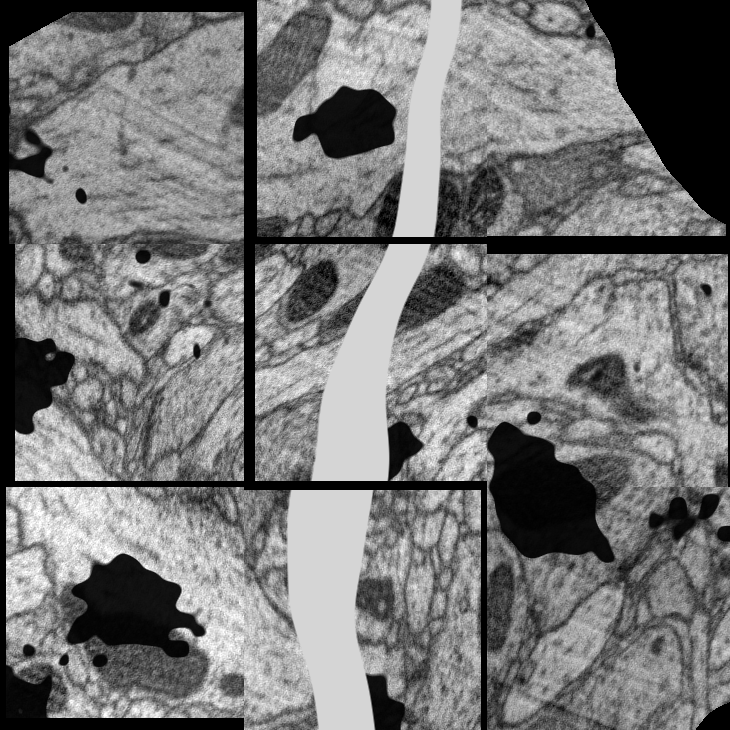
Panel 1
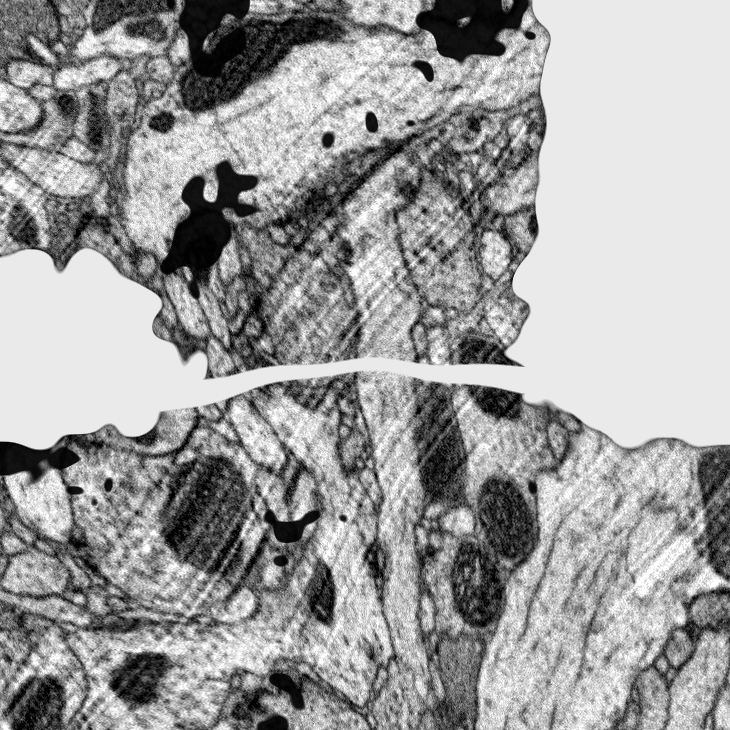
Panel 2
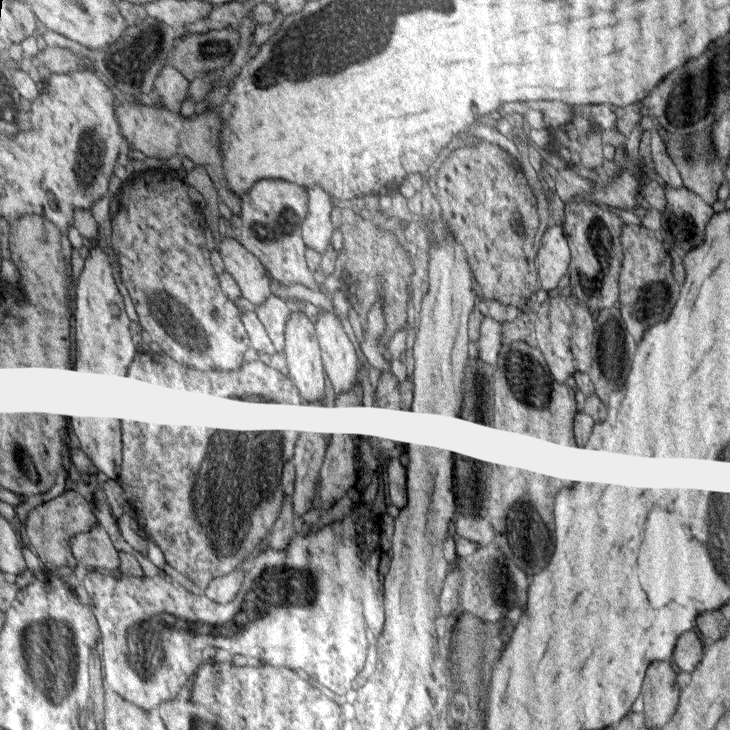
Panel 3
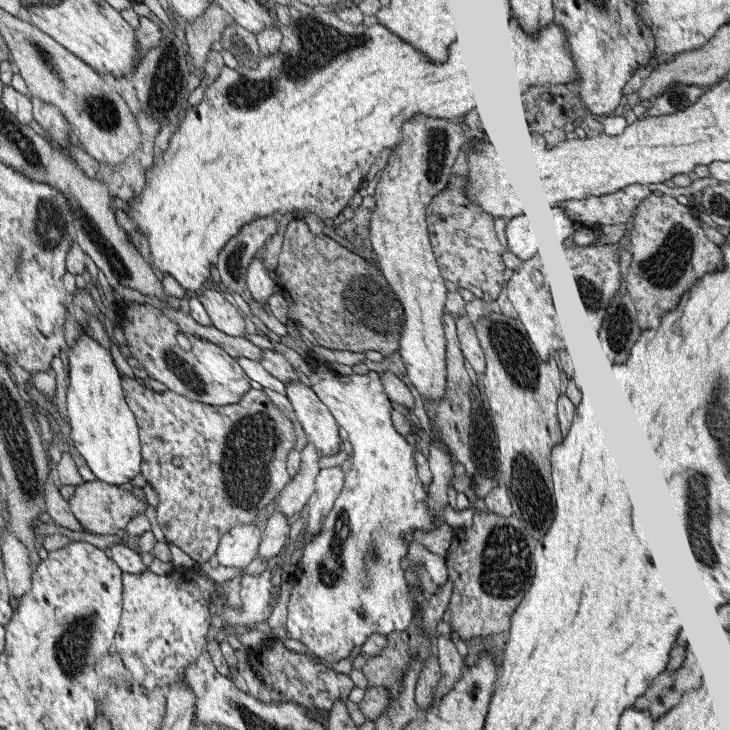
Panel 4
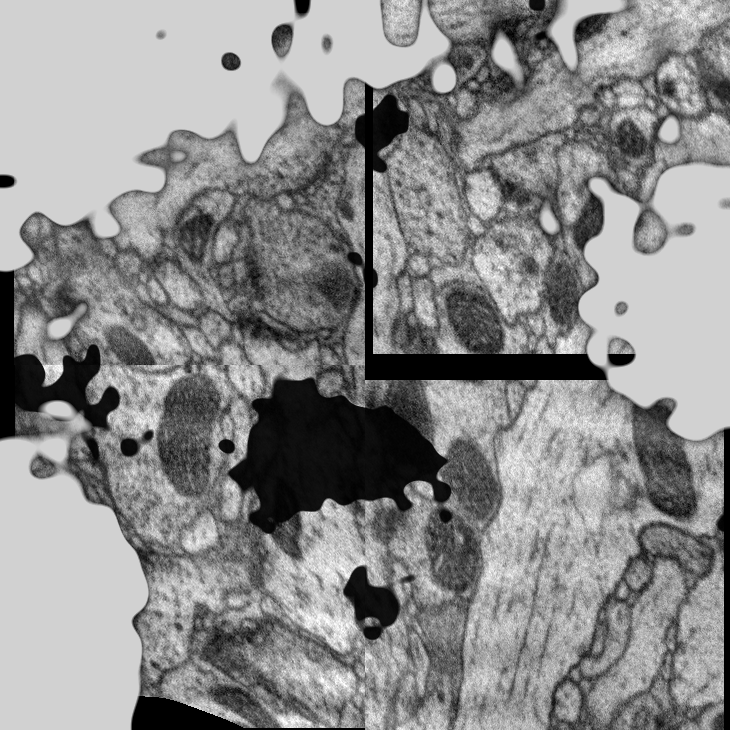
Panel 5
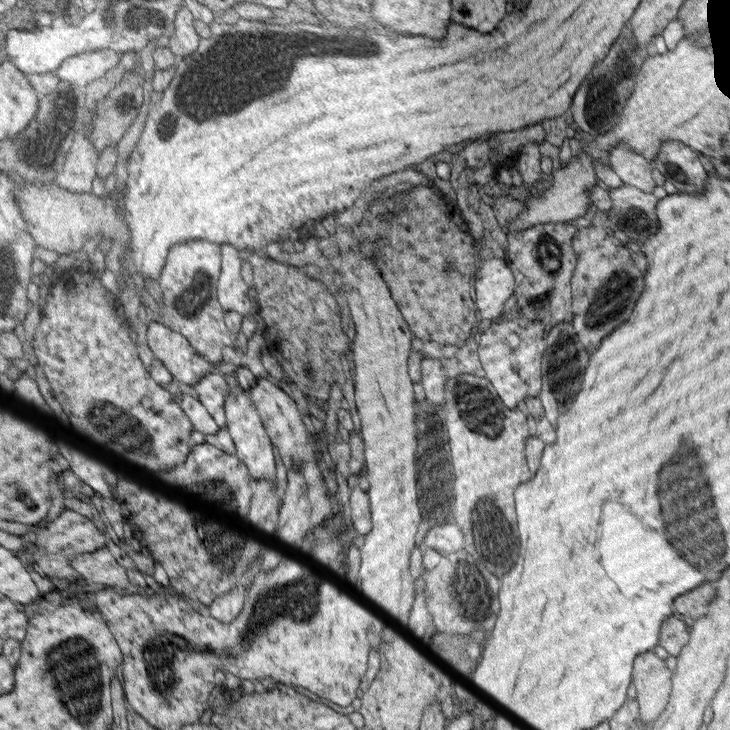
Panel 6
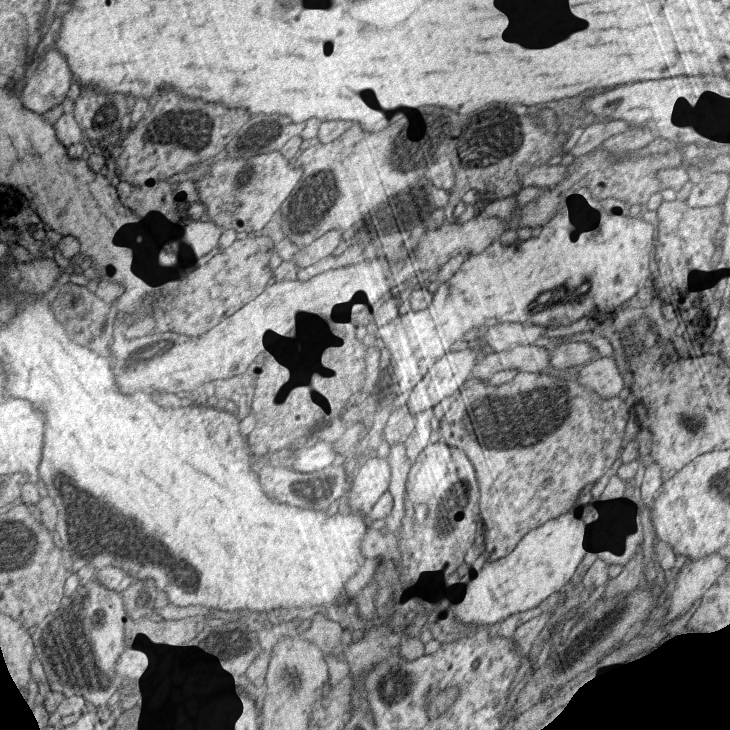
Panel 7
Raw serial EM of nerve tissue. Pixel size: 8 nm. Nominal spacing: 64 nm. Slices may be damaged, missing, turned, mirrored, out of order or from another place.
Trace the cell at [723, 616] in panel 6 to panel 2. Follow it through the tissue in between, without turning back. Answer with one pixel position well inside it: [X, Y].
[693, 694]

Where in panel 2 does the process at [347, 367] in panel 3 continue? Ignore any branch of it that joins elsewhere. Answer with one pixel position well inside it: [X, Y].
[336, 617]

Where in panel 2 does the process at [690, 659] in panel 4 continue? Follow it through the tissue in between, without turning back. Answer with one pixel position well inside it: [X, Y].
[653, 690]

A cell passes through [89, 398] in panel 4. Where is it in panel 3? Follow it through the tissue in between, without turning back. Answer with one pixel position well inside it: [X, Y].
[106, 353]

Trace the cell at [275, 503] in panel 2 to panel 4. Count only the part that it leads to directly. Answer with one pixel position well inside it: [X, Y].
[293, 499]

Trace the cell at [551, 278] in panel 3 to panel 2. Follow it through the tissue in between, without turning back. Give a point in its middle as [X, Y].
[496, 255]

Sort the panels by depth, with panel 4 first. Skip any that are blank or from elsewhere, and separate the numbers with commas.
4, 7, 5, 2, 1, 6, 3

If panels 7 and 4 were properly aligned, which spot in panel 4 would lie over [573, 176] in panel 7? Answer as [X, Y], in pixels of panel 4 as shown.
[426, 626]

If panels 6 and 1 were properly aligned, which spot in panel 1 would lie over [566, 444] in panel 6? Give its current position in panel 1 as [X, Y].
[303, 197]

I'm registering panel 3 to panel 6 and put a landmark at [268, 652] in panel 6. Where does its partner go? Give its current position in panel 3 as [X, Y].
[261, 627]

